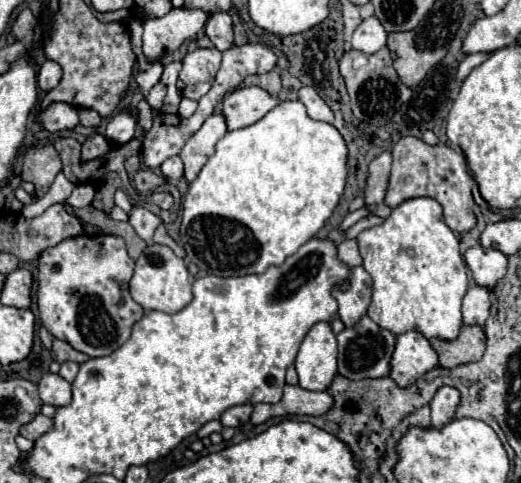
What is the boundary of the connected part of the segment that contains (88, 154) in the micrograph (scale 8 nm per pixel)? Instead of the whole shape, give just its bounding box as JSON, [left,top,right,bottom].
[81,134,109,162]

